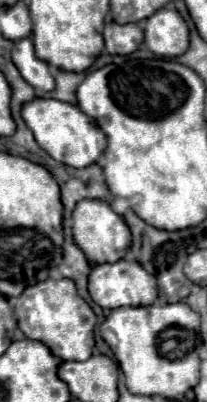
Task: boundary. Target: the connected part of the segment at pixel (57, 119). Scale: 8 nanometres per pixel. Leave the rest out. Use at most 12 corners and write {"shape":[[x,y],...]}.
{"shape":[[34,98],[22,118],[38,146],[86,168],[104,132],[74,104]]}

